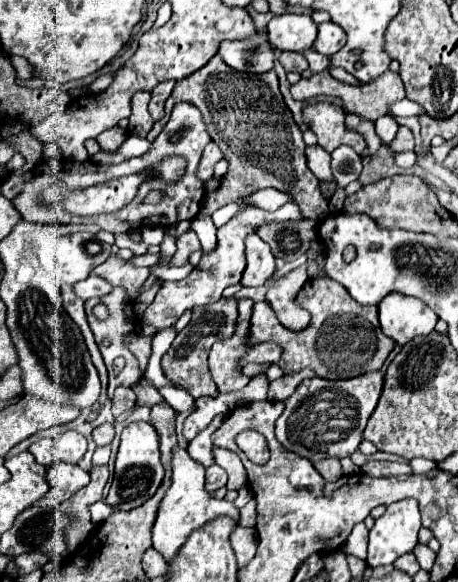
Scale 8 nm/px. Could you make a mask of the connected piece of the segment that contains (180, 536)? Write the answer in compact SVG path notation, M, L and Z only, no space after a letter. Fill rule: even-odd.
M176 447L174 449L174 459L172 459L172 477L170 477L170 487L164 493L164 499L160 501L158 507L158 515L154 521L154 529L152 529L152 547L156 551L162 553L162 557L170 563L178 551L182 549L184 541L190 537L192 531L196 531L198 527L204 527L206 523L214 521L214 517L230 517L238 523L240 519L240 511L236 509L234 503L222 499L214 499L206 489L204 489L204 467L200 463L196 463L186 449Z

